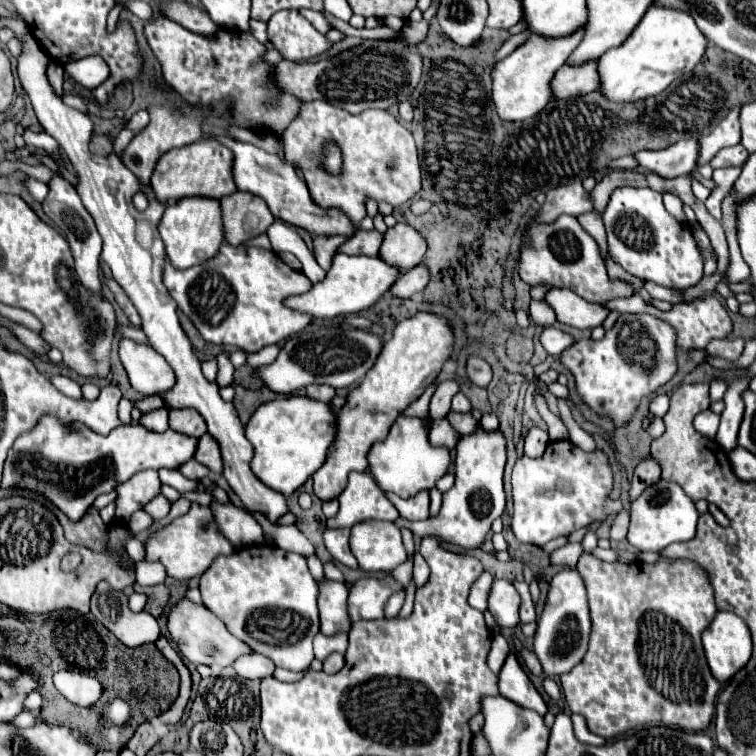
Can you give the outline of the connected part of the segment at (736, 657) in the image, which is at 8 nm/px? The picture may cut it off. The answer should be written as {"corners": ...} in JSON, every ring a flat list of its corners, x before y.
{"corners":[[717,612,701,640,711,674,719,684,725,684,751,658,749,628,733,612]]}

